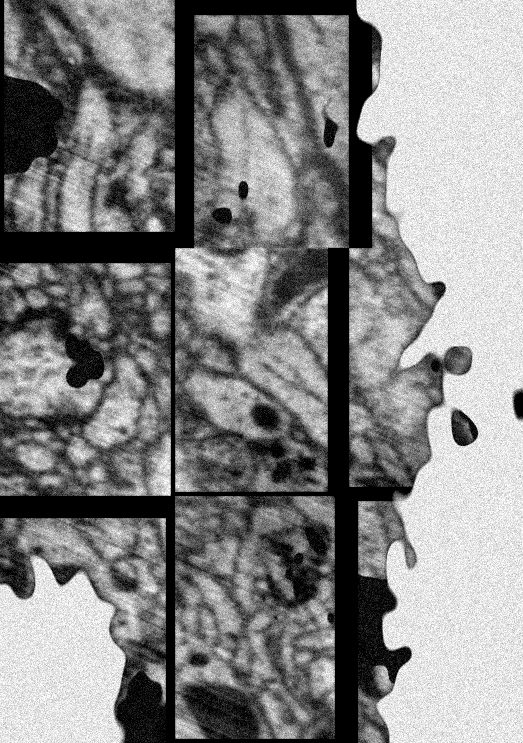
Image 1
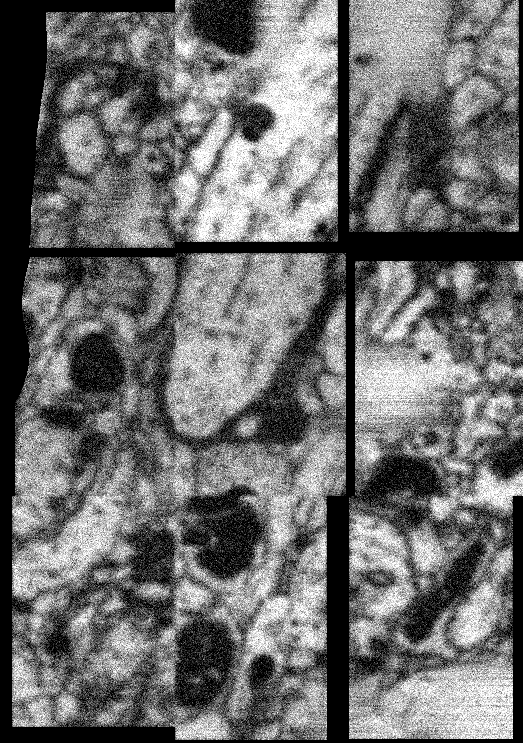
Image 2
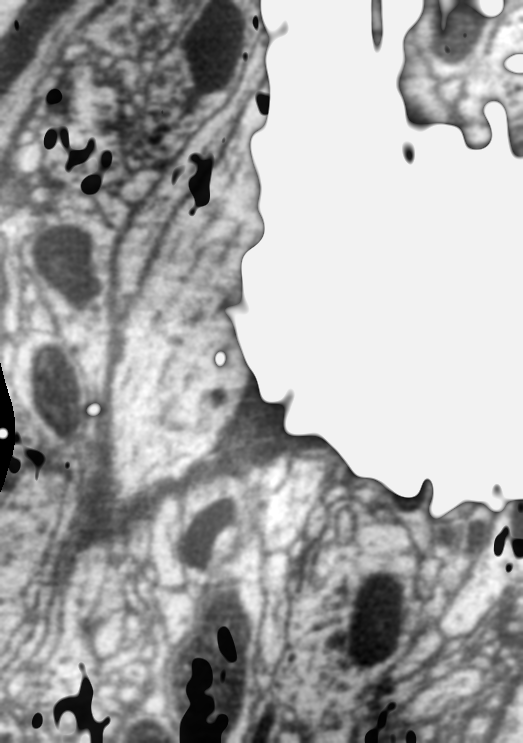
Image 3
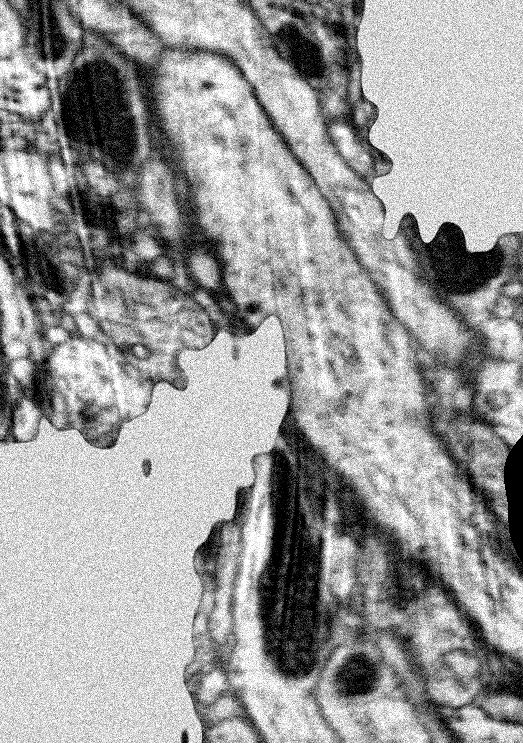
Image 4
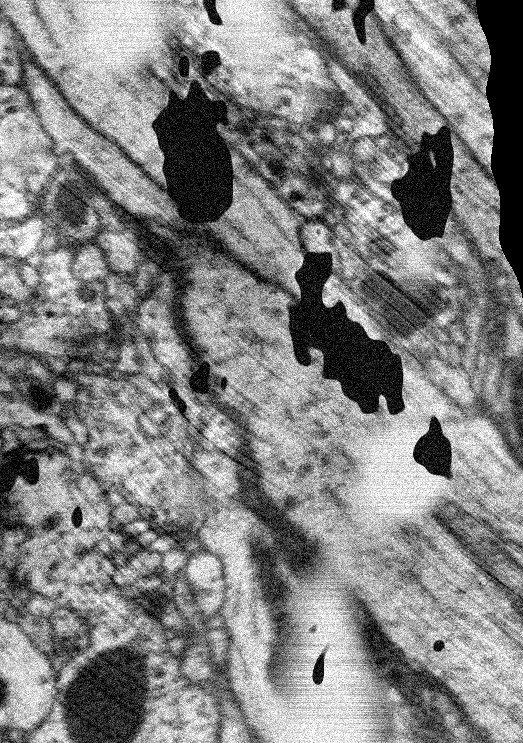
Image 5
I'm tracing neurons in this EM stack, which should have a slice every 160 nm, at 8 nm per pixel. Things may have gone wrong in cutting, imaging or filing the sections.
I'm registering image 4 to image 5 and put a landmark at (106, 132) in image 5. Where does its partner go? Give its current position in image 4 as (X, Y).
(151, 27)

